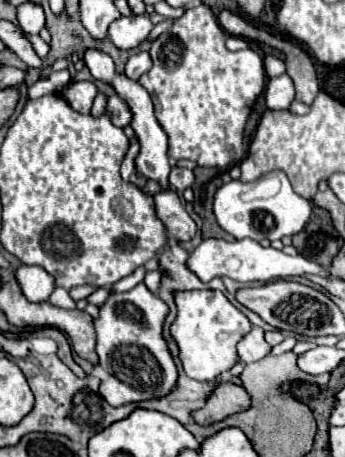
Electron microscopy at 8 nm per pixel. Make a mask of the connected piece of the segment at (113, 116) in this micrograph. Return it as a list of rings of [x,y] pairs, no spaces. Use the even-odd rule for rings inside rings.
[[[110,92],[106,98],[108,98],[108,102],[106,102],[106,112],[110,112],[110,120],[112,120],[112,124],[118,126],[118,128],[128,126],[132,114],[130,114],[128,106],[124,104],[124,100],[120,100],[114,92]]]

